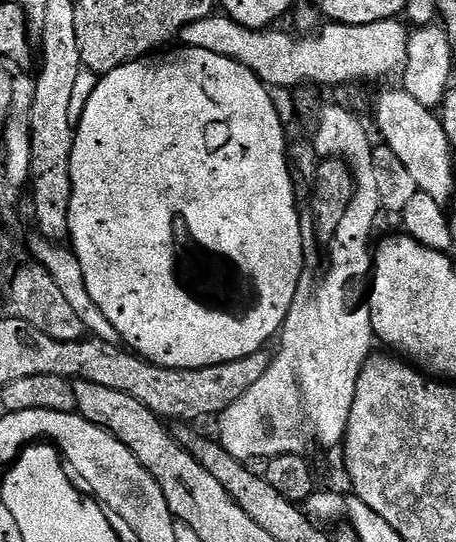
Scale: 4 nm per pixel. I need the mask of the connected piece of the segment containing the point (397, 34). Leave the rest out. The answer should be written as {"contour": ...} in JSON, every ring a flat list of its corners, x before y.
{"contour":[[212,16,189,24,179,34,178,41,183,42,184,47,217,52,217,56,225,56,247,66,268,88,302,87,304,84,343,86,346,82,359,82,362,78,383,78,394,70,396,73,407,60,409,30,399,20,364,26,327,24,310,36,291,34,282,34,279,28,250,30,229,17]]}

